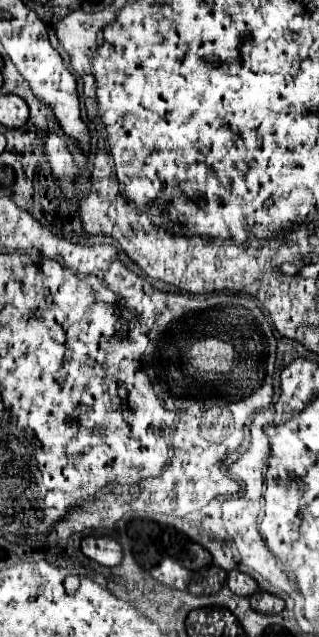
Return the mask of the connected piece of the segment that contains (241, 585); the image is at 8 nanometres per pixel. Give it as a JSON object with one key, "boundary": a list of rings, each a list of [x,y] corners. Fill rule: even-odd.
{"boundary":[[[233,569],[233,571],[227,573],[227,585],[229,585],[229,589],[231,589],[233,593],[245,595],[245,597],[253,595],[253,593],[259,589],[257,581],[255,581],[251,575],[247,575],[247,573],[239,571],[239,569]]]}

